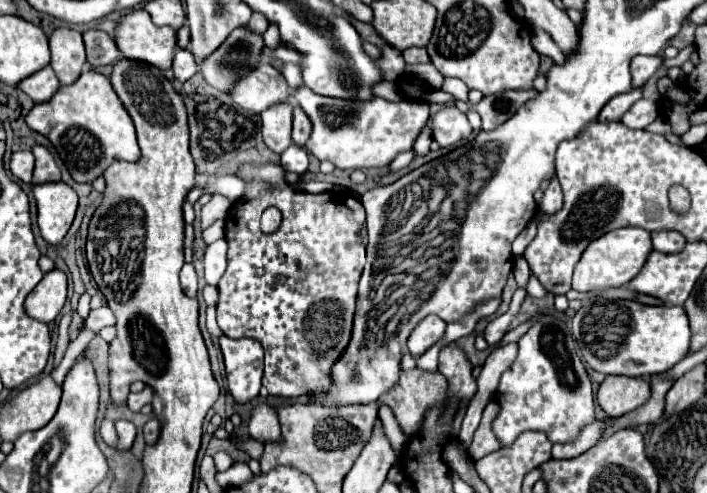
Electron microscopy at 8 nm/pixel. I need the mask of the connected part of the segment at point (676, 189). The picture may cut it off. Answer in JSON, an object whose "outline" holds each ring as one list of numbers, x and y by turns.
{"outline":[[672,186,668,192,668,198,670,198,670,208,674,208,674,212,678,212,678,214,686,212,688,192,684,186]]}

